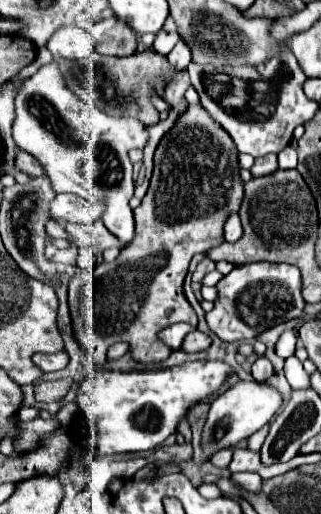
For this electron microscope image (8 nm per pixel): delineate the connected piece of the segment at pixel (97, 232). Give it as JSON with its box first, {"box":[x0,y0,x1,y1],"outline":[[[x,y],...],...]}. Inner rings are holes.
{"box":[66,223,126,253],"outline":[[[68,223],[66,225],[66,231],[80,243],[80,245],[86,245],[90,247],[94,253],[102,253],[100,249],[106,249],[106,247],[118,247],[118,249],[124,249],[126,243],[118,241],[114,235],[108,233],[108,229],[102,225],[102,223],[96,223],[96,227],[84,227],[84,225],[72,225]]]}

